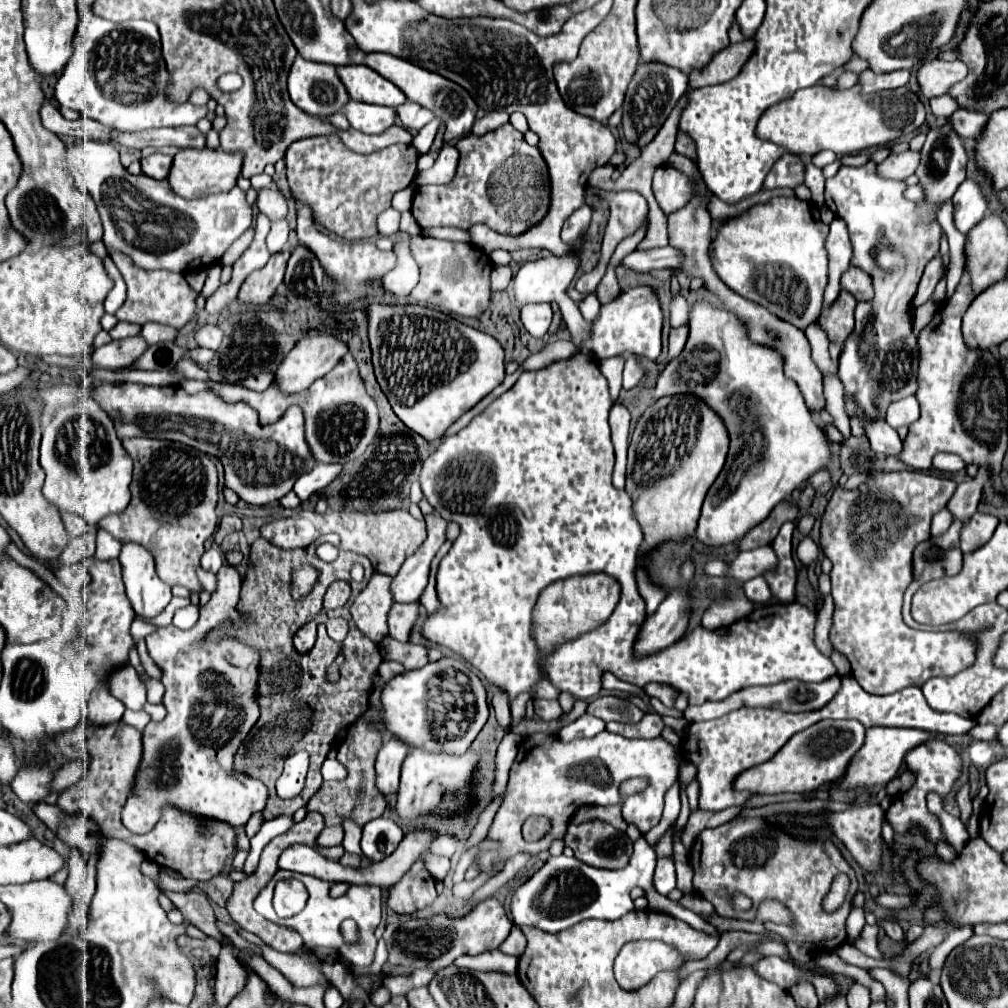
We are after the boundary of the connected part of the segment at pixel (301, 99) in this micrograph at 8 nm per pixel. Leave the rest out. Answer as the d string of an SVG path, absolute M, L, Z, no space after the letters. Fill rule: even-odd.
M301 55L295 57L295 63L293 63L291 71L289 71L289 95L291 95L291 101L301 111L305 111L309 115L315 115L315 117L333 115L333 113L341 111L343 103L349 101L349 93L343 87L343 81L339 79L339 75L337 75L333 65L307 61Z

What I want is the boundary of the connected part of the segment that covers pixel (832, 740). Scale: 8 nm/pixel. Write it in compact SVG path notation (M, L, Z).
M819 721L811 725L807 731L793 735L787 741L783 751L777 751L773 759L767 763L745 771L735 787L747 789L759 795L773 795L773 793L807 793L815 789L823 789L829 783L837 783L845 777L847 767L855 751L861 749L865 743L865 727L859 721Z

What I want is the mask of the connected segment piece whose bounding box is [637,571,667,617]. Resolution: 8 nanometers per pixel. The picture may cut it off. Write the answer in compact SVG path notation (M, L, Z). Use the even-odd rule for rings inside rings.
M637 571L637 581L639 581L639 593L645 601L645 611L647 611L647 617L655 613L655 609L659 607L659 603L665 599L665 589L663 587L657 587L653 585L643 571Z

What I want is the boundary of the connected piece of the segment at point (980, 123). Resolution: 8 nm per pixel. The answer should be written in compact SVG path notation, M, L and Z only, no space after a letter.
M961 109L961 111L955 111L951 117L949 117L951 123L955 123L955 129L963 135L963 137L969 137L969 139L979 139L987 121L989 121L989 115L987 113L977 113L977 111L967 111L967 109Z

